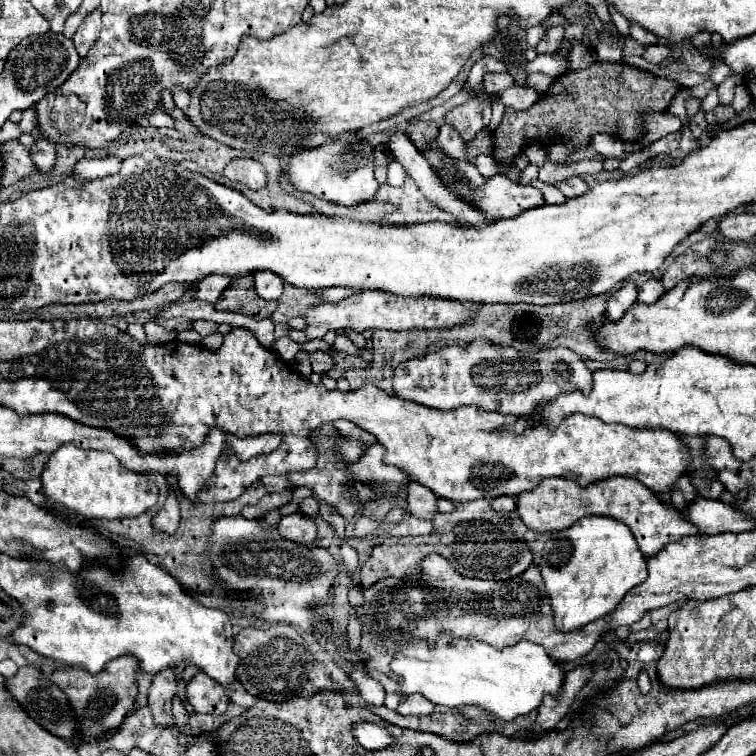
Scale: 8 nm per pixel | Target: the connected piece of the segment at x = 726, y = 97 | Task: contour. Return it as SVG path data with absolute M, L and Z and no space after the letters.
M732 75L732 77L724 79L724 81L718 85L718 99L720 99L722 105L730 105L730 103L732 103L736 83L742 83L742 75Z

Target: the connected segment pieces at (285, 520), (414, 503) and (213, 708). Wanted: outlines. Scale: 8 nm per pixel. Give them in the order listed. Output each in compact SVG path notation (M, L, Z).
M292 513L282 517L282 521L278 523L278 533L294 543L310 545L316 539L316 521L302 513Z
M410 483L408 487L408 509L418 519L430 519L436 515L438 495L422 483Z
M204 673L192 677L192 681L186 687L186 697L196 713L224 715L228 709L226 691L220 687L220 683L216 683Z

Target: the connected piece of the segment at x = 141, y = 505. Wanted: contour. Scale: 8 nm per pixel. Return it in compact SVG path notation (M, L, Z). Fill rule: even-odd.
M72 445L60 447L48 459L42 473L42 489L54 503L84 519L138 517L158 503L158 487L148 475L124 469L108 451L90 451Z

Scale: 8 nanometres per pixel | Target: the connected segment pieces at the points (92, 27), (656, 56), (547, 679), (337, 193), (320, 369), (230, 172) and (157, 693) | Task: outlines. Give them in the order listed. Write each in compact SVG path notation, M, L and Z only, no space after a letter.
M100 9L88 13L88 15L84 17L82 25L78 27L78 31L76 31L74 37L72 37L72 41L74 41L74 45L76 45L76 51L78 51L82 57L86 57L86 53L90 51L90 47L94 45L94 41L96 41L98 35L100 35L100 15L102 15Z
M648 45L642 57L652 65L660 65L668 55L670 55L670 49L666 45Z
M442 635L434 647L428 647L424 641L420 639L410 639L392 659L390 669L396 677L400 677L400 683L392 681L386 675L380 675L376 671L368 671L368 675L376 677L384 689L386 689L386 701L384 707L388 709L396 709L402 695L408 693L422 693L426 699L430 699L436 705L446 705L446 707L462 707L462 705L476 705L482 707L486 711L490 711L492 715L496 715L502 721L512 721L518 715L526 715L534 709L540 707L542 697L548 695L558 695L562 685L564 685L564 677L566 671L562 667L562 663L554 661L540 645L532 643L532 641L518 641L516 645L508 645L504 649L494 649L488 643L476 641L476 639L458 639L452 641L450 635Z
M346 133L322 147L304 149L296 155L290 155L286 161L286 175L290 183L300 191L314 193L320 199L340 205L358 205L364 201L372 201L374 193L378 191L378 181L374 179L372 151L374 147L358 139L356 133Z
M322 351L312 353L312 355L310 355L310 361L312 361L312 371L314 371L314 373L320 373L320 375L326 375L326 373L334 367L332 355L322 353Z
M236 157L232 159L222 175L230 181L238 181L244 183L250 189L264 189L266 187L266 169L260 161L248 159L248 157Z
M164 671L164 675L156 675L148 689L148 707L152 711L154 723L160 727L174 725L170 703L176 695L176 671Z

